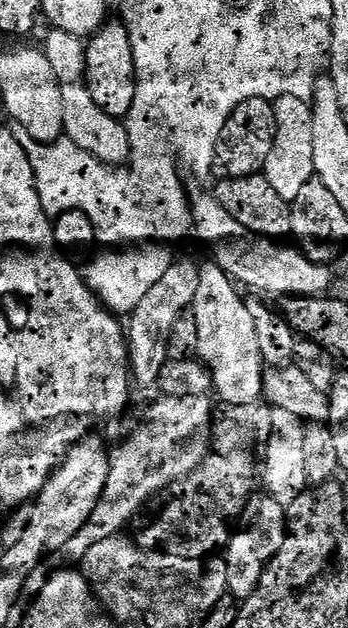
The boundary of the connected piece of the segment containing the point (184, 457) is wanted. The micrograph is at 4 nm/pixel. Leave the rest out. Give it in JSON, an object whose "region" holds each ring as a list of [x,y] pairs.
{"region":[[[170,394],[160,397],[149,412],[149,422],[139,427],[118,451],[114,451],[116,462],[111,467],[109,481],[91,518],[57,553],[58,559],[67,563],[64,565],[78,565],[89,554],[89,550],[97,546],[97,542],[105,542],[105,538],[120,535],[126,529],[123,527],[143,506],[145,508],[160,492],[182,483],[210,456],[213,450],[211,398]]]}

